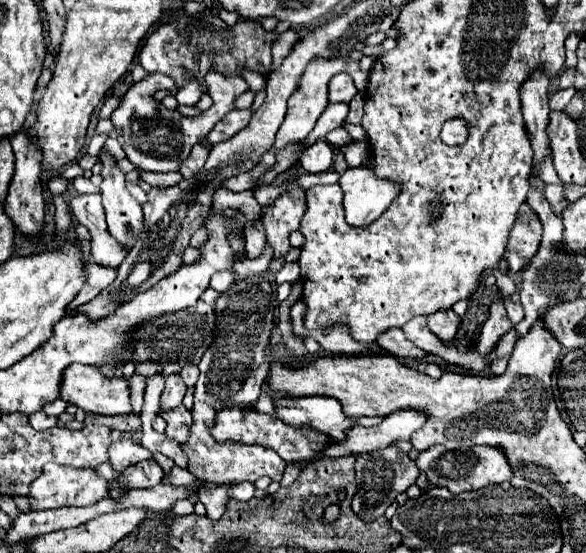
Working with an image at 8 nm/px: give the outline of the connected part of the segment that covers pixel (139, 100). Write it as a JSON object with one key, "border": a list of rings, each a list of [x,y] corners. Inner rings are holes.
{"border":[[[211,71],[205,81],[209,83],[209,93],[213,93],[213,107],[203,111],[199,117],[183,117],[179,111],[169,111],[163,107],[163,103],[155,101],[155,93],[159,89],[173,87],[173,81],[165,75],[147,75],[143,81],[133,83],[127,89],[119,107],[111,115],[111,123],[115,125],[117,141],[133,165],[153,173],[177,171],[199,137],[207,135],[209,129],[213,129],[213,125],[233,109],[233,99],[247,91],[247,83],[241,77],[223,77],[221,73]]]}

